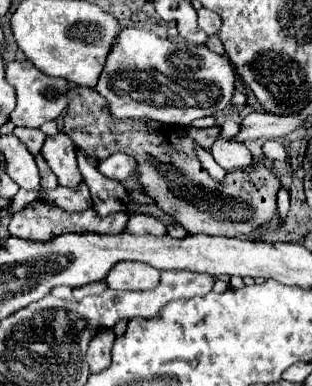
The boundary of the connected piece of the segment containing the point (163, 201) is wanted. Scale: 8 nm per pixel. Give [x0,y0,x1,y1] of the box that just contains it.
[63,87,281,237]

